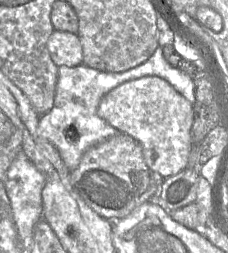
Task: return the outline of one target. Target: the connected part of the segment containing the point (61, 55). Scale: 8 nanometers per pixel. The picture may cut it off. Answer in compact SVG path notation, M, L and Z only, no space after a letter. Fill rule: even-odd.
M54 29L47 40L47 49L57 66L73 67L82 64L83 50L78 34Z

